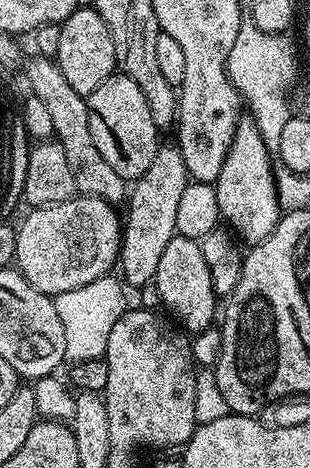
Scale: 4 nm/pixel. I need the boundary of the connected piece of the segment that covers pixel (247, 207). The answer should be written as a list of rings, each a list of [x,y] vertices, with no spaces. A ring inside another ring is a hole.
[[[251,117],[239,119],[215,186],[222,220],[226,224],[230,223],[228,226],[238,240],[246,239],[246,244],[249,245],[261,243],[273,232],[283,214],[277,200],[275,159],[259,133],[257,122]]]

